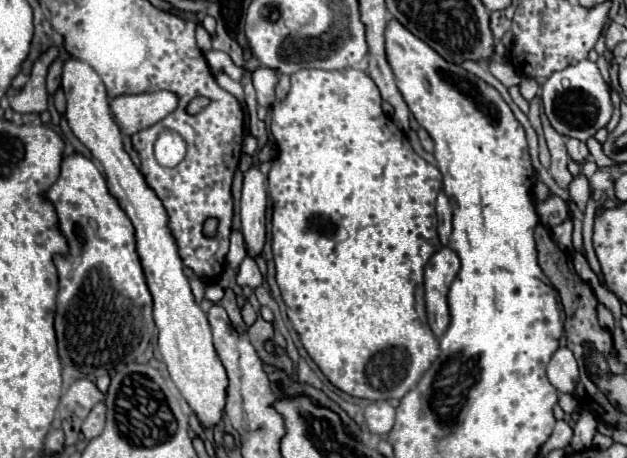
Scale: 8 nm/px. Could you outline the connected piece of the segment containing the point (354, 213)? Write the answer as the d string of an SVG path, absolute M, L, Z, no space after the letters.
M300 70L290 76L290 92L286 98L278 100L272 106L272 122L270 132L276 140L276 160L272 160L272 168L268 174L268 192L272 198L272 252L276 262L276 282L280 286L288 318L298 332L302 346L316 362L316 366L324 372L324 376L342 392L366 400L390 400L402 398L430 368L430 364L438 358L440 348L432 330L426 322L424 310L424 266L432 254L436 254L442 246L438 242L438 220L434 212L436 196L442 190L442 174L436 166L428 164L424 158L416 156L406 136L388 120L382 110L380 90L374 80L364 70Z

